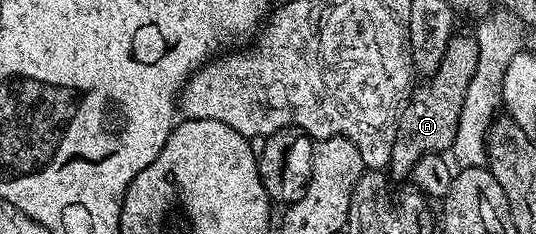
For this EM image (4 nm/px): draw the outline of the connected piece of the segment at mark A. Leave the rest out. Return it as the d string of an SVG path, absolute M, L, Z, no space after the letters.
M456 33L451 39L449 48L445 50L445 60L441 60L437 72L424 81L427 83L420 90L418 87L412 93L411 101L401 112L389 167L392 179L410 179L411 170L417 164L417 160L421 160L421 156L450 151L454 136L457 135L458 120L461 117L466 88L469 86L477 62L478 44L474 37L470 33Z

